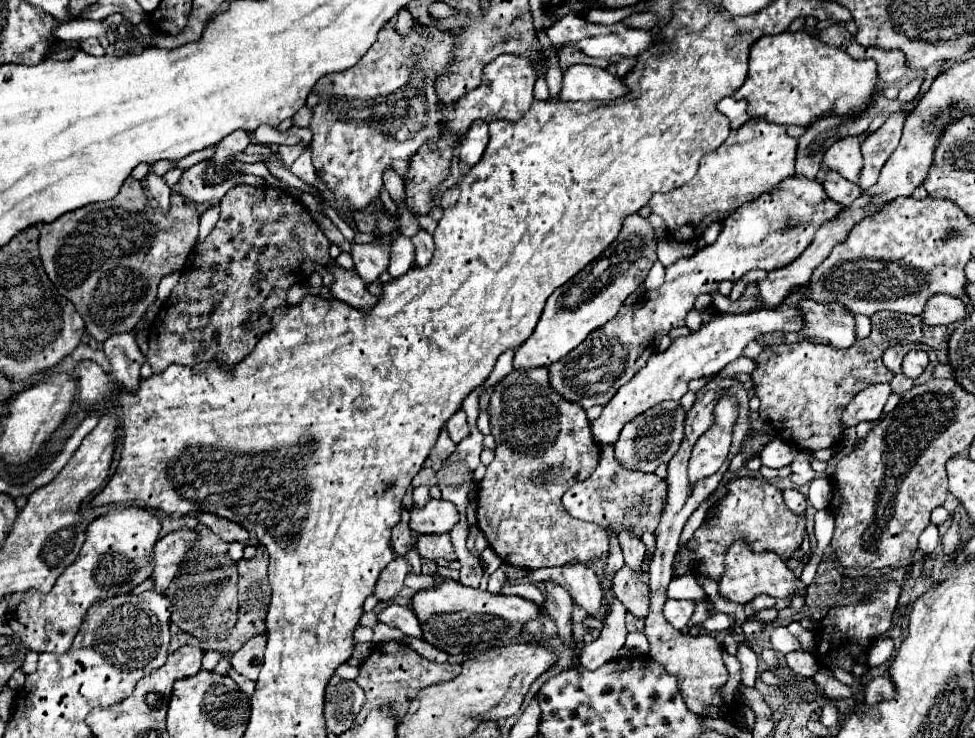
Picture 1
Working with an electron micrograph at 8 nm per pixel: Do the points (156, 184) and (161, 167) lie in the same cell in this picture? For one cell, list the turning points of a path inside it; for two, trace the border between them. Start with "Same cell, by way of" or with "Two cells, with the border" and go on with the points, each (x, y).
Two cells, with the border (146, 181), (147, 177), (149, 177), (149, 173), (155, 173), (156, 175), (162, 177)

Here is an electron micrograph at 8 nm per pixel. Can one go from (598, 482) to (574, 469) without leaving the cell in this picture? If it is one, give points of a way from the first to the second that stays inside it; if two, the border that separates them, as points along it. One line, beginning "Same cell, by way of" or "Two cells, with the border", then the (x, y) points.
Two cells, with the border (600, 446), (600, 461), (595, 472), (588, 479), (575, 483), (563, 495), (562, 504), (571, 517), (596, 523), (599, 527), (607, 530)

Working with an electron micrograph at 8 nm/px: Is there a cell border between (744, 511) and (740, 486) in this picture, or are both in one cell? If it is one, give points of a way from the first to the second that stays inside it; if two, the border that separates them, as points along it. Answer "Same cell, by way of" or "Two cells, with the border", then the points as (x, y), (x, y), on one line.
Same cell, by way of (742, 495)

